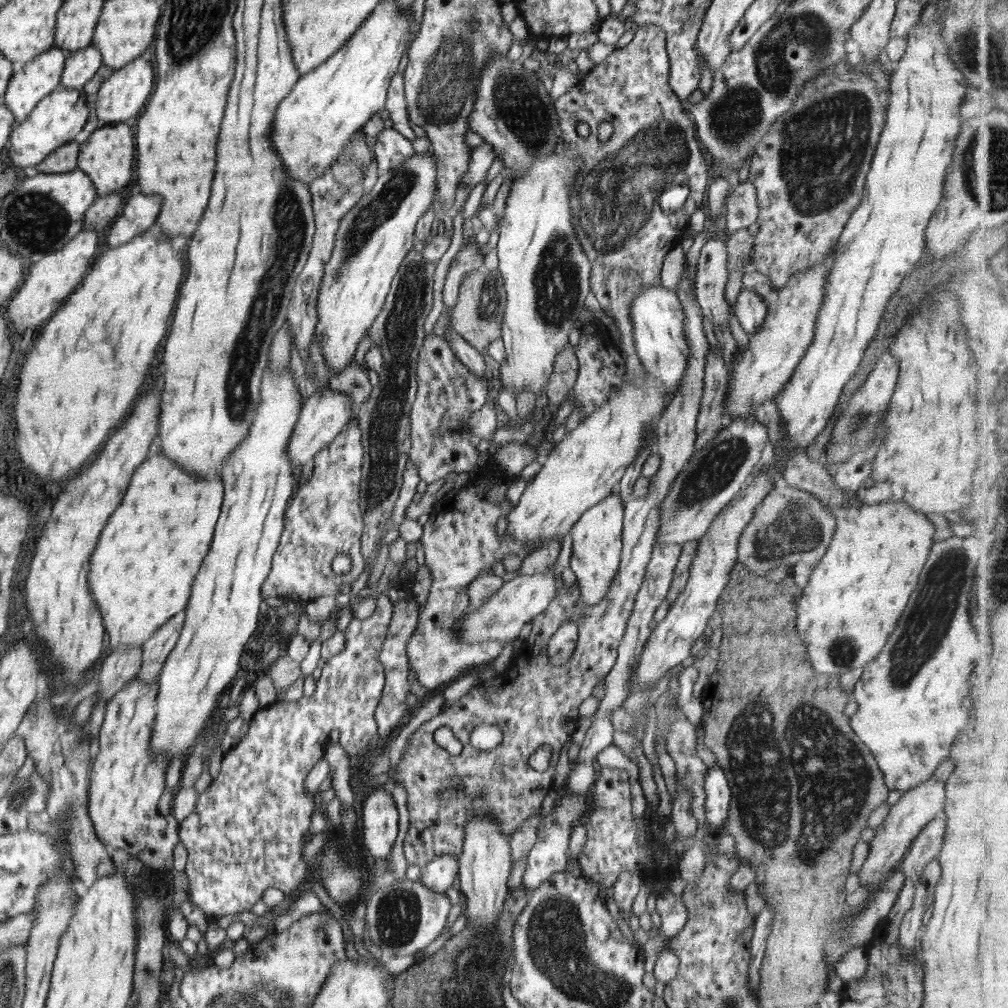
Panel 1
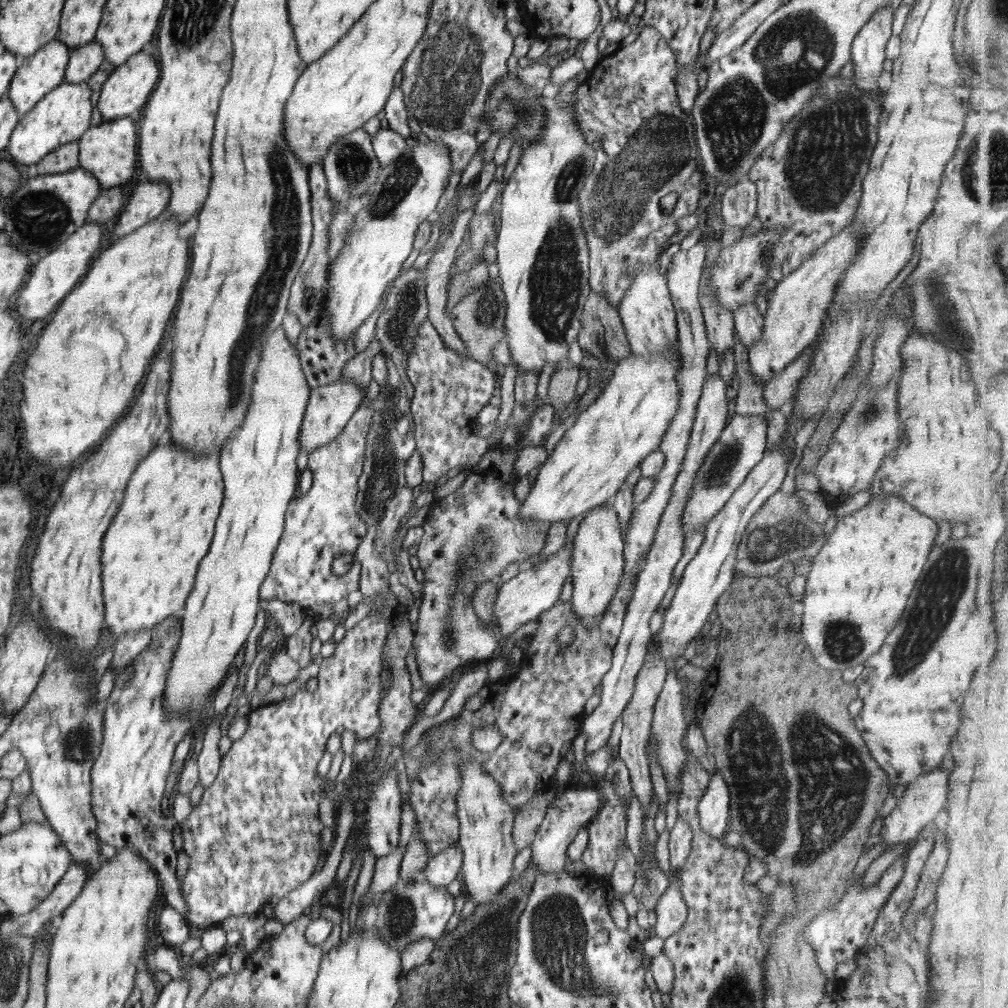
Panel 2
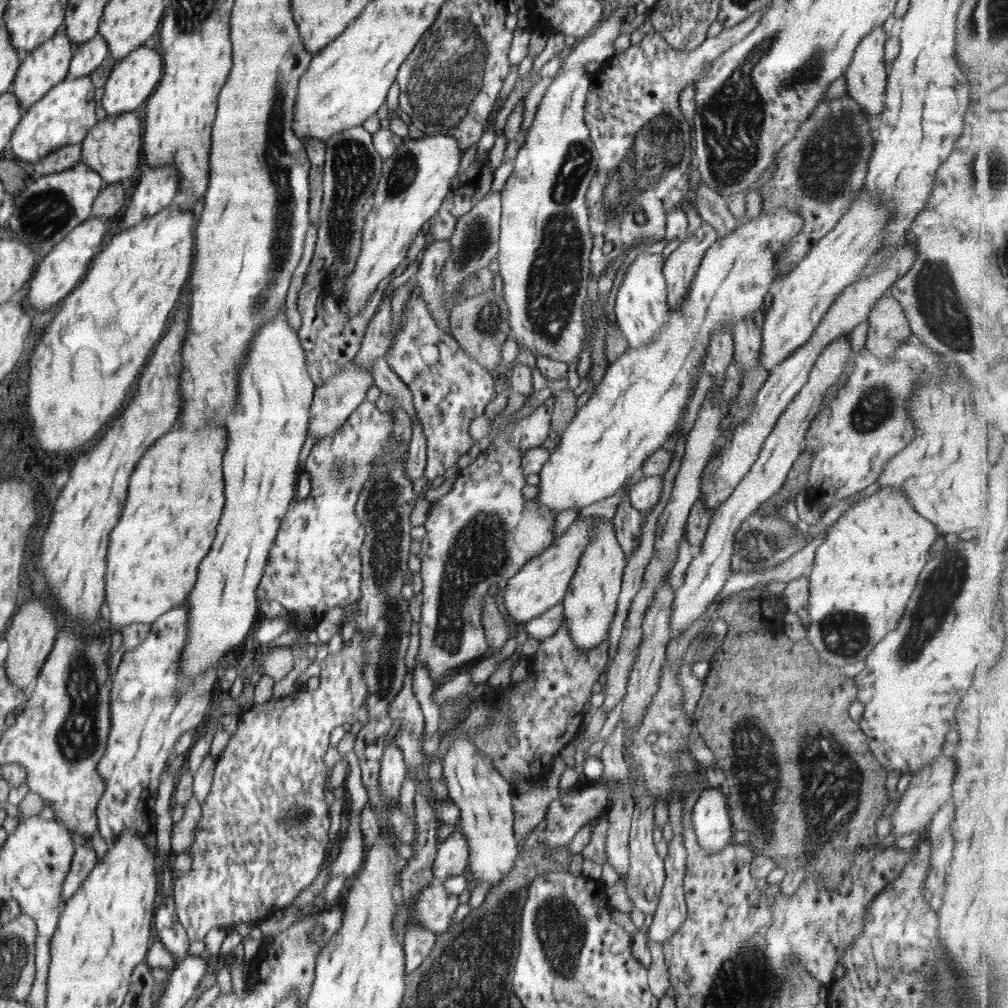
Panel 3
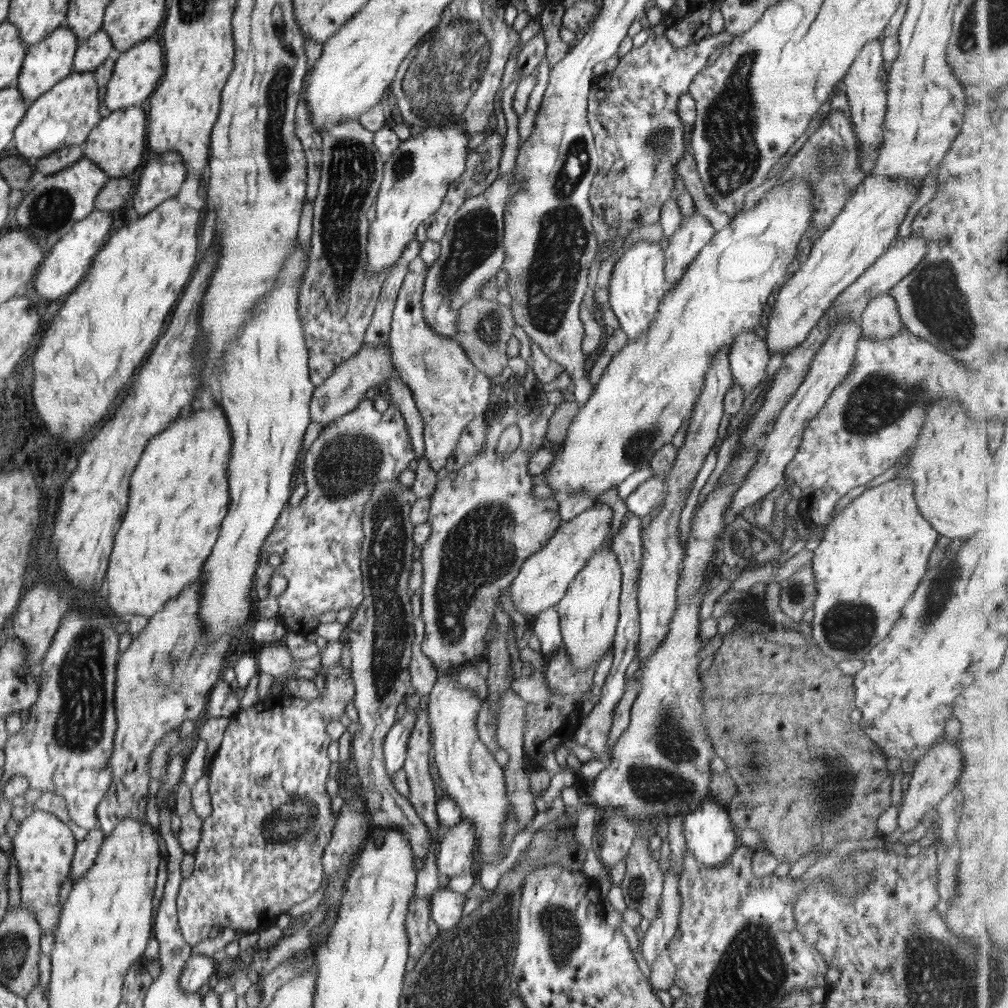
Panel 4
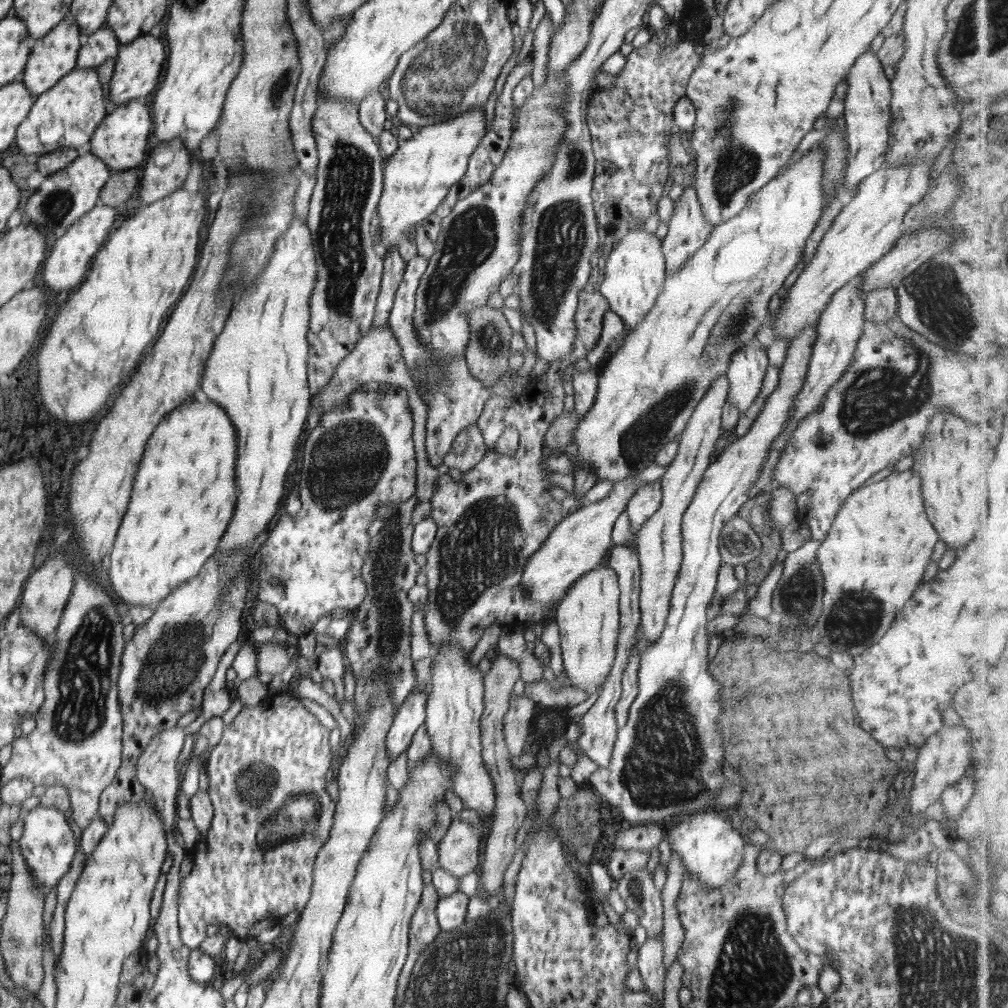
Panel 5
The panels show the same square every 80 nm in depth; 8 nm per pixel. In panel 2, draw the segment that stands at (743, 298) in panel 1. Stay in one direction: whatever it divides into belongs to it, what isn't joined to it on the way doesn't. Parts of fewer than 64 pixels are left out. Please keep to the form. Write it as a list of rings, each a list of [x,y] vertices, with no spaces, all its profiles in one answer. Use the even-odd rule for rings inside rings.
[[[751,302],[735,310],[733,321],[740,343],[749,350],[762,335],[764,317],[756,309],[755,303]]]

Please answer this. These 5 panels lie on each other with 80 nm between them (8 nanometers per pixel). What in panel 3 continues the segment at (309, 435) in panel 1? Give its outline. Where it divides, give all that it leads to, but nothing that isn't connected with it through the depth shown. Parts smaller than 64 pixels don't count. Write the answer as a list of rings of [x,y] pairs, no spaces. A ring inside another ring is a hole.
[[[351,361],[336,376],[332,376],[324,384],[316,387],[310,408],[309,434],[320,440],[337,431],[346,422],[348,416],[354,413],[356,408],[359,408],[360,404],[366,400],[366,393],[373,384],[372,369],[360,370]]]

